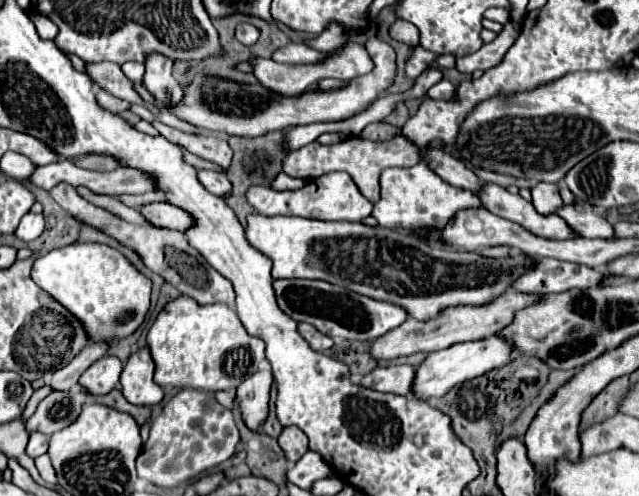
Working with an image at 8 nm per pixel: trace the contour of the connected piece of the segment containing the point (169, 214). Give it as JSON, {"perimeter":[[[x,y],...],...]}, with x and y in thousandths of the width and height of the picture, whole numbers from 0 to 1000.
{"perimeter":[[[241,407],[241,411],[228,411],[222,419],[222,431],[244,456],[250,460],[266,460],[266,464],[282,464],[291,468],[300,452],[304,440],[300,431],[294,431],[291,423],[263,411],[263,407]]]}

